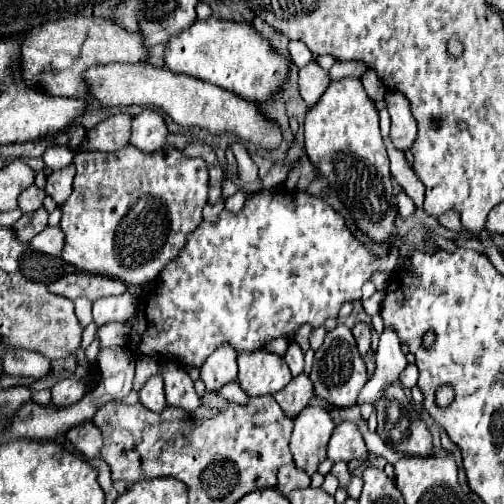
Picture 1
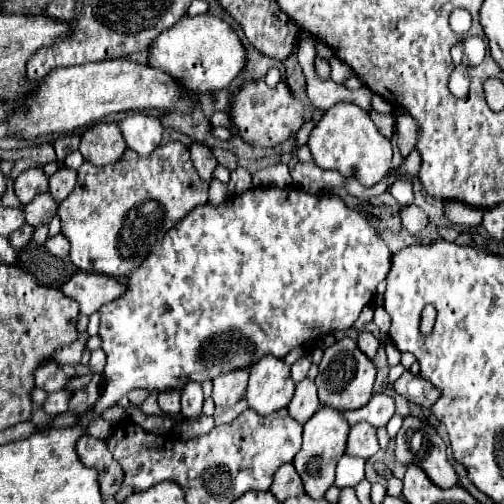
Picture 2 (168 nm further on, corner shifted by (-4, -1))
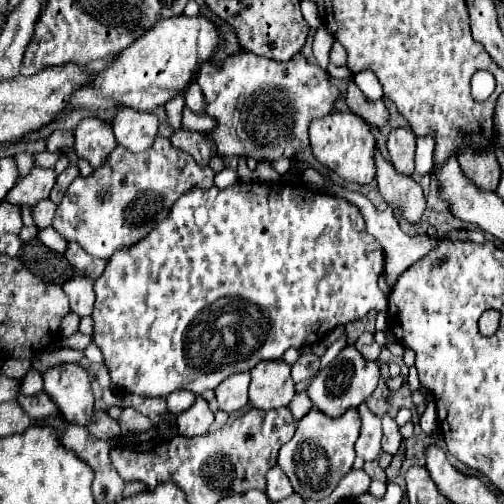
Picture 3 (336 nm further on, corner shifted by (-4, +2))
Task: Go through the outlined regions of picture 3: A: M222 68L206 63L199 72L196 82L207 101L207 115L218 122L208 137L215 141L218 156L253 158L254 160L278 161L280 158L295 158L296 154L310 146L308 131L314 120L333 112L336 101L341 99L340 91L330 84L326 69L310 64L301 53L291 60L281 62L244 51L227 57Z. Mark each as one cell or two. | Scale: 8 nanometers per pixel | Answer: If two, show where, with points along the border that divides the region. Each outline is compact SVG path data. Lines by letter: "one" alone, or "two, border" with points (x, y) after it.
A: one

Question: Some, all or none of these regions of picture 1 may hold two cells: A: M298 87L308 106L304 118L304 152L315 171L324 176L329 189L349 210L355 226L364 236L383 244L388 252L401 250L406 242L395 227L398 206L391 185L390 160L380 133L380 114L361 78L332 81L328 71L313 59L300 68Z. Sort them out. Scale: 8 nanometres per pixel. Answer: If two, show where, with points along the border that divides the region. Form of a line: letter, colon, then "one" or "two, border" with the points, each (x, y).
A: two, border (331, 80), (314, 104), (308, 108)

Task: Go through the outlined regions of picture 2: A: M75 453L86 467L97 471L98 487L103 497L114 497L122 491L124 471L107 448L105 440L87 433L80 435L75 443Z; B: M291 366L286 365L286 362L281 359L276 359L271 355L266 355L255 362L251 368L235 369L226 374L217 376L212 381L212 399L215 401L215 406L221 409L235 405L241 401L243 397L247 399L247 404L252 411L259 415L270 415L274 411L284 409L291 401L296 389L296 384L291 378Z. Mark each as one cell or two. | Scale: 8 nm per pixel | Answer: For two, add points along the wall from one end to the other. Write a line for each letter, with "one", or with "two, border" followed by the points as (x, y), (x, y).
A: one
B: two, border (248, 368), (248, 379), (244, 397)

